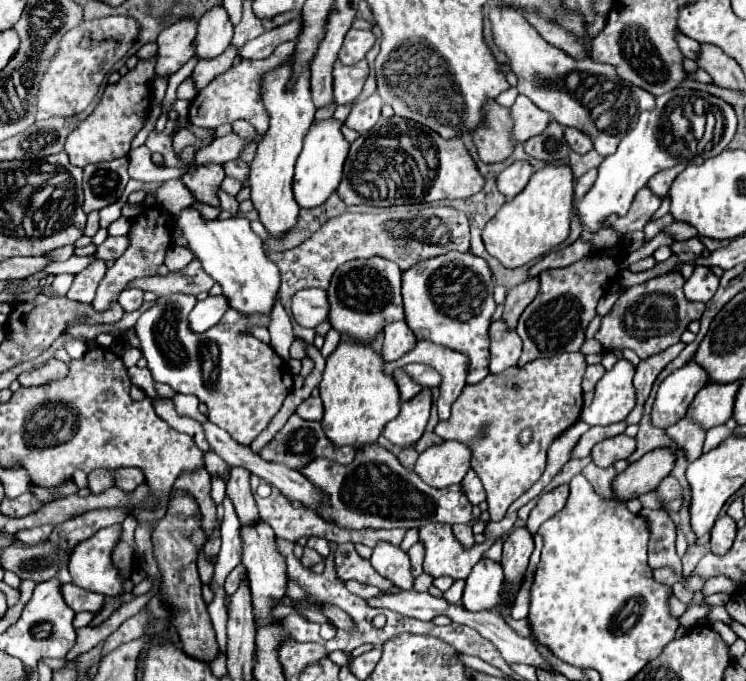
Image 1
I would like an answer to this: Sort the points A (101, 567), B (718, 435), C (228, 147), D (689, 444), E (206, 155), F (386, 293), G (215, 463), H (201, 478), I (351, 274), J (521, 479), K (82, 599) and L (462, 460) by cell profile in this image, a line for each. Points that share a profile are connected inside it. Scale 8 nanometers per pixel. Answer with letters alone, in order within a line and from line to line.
A
B
C E
D
F I
G
H
J
K
L

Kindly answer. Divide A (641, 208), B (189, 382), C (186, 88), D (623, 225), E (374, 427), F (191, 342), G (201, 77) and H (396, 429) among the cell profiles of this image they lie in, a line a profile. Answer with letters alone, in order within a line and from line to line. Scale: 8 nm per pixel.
A D
B F
C
E
G
H

